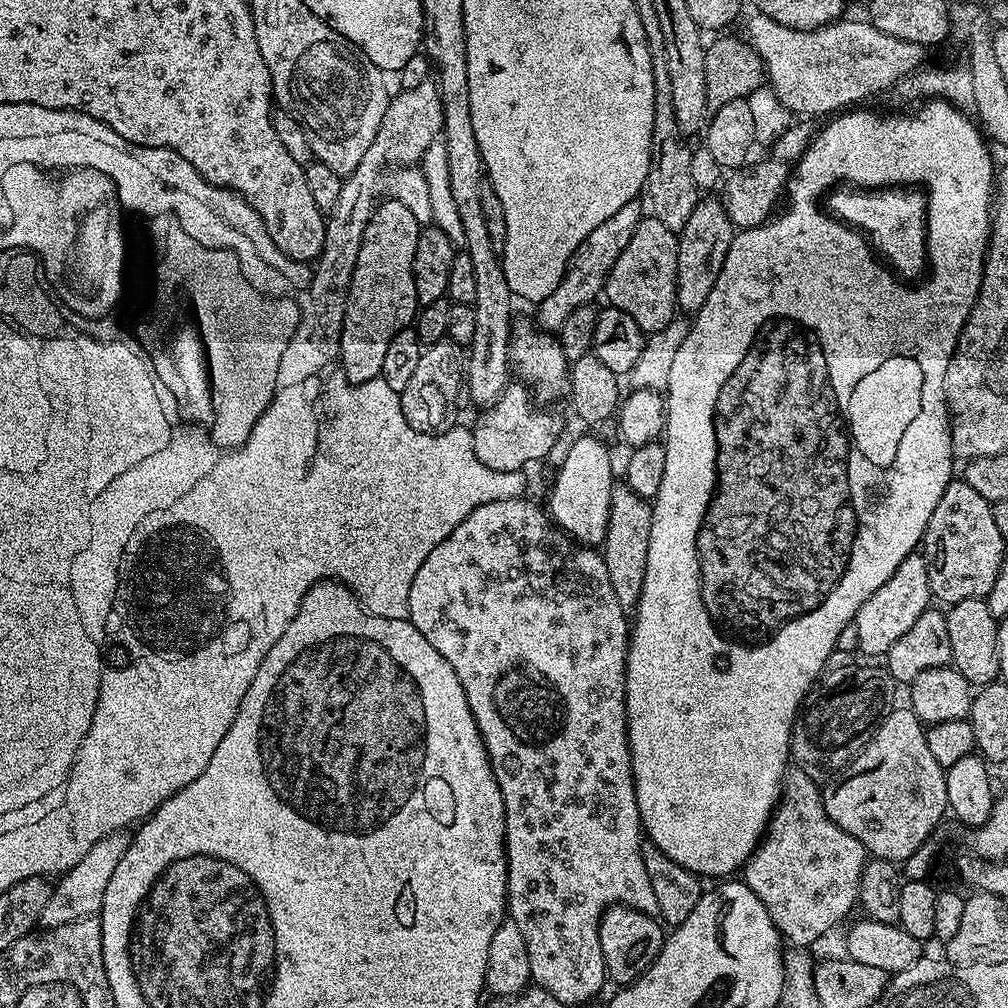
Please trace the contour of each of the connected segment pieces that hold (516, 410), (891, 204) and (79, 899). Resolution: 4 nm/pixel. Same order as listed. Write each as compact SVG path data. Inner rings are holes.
M509 382L500 392L500 397L487 405L480 416L480 421L474 424L472 428L472 437L474 438L474 454L478 454L478 462L482 466L490 466L490 470L499 472L509 472L510 470L524 470L535 460L544 460L552 452L552 447L560 440L560 420L552 412L547 412L547 407L536 409L537 401L534 399L531 391L523 383Z
M900 186L879 190L836 190L827 197L826 208L831 215L863 233L868 243L887 261L897 276L916 278L925 271L928 201L923 191L905 190Z
M121 830L94 842L94 846L90 846L90 850L82 854L79 862L53 883L50 902L46 902L46 910L42 910L40 915L40 924L45 929L57 928L99 913L102 898L106 898L106 886L110 882L110 877L114 875L118 862L122 862L122 854L126 854L129 839L129 833Z

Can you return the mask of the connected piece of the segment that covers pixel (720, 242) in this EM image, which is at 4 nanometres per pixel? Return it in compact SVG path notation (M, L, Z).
M702 198L696 203L696 209L694 210L694 214L690 214L690 222L686 222L686 226L684 227L684 231L679 233L676 245L678 246L678 274L676 275L676 307L679 309L681 313L684 314L694 314L697 310L704 305L706 302L706 298L710 298L710 290L714 286L714 282L718 282L718 274L722 270L722 266L726 262L726 254L730 250L730 246L732 245L732 239L737 234L737 229L734 227L732 220L728 217L728 211L724 208L723 199L716 198L716 200L708 200L712 198Z

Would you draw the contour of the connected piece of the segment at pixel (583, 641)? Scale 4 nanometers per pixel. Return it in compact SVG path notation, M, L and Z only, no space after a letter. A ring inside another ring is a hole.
M528 498L490 502L486 506L478 506L466 519L458 522L458 526L454 526L454 530L445 540L438 542L438 546L434 546L434 550L430 550L430 555L426 557L426 562L422 562L422 566L418 566L418 574L414 574L414 582L410 586L408 619L416 627L418 634L422 634L422 638L426 638L426 642L430 642L430 646L434 646L434 650L438 650L438 654L442 654L442 658L446 658L446 662L450 662L450 666L454 668L454 674L458 674L458 682L462 682L462 690L466 690L466 702L470 702L470 710L474 714L474 722L478 726L480 737L488 751L488 760L492 763L492 773L502 790L502 802L506 810L504 849L508 859L507 915L518 926L518 930L522 930L522 938L526 938L526 954L530 954L530 974L535 987L550 990L550 994L554 994L554 998L558 998L558 1002L562 1002L565 1006L584 1004L587 1000L594 999L599 994L600 987L606 984L604 959L602 958L602 946L600 945L600 916L605 910L614 904L624 904L628 908L644 912L648 916L656 916L658 913L658 902L654 899L654 889L650 887L650 874L646 874L646 862L642 862L642 850L640 849L642 829L640 827L636 791L632 781L632 759L628 749L628 719L626 718L626 694L624 691L626 690L626 658L628 657L630 620L629 617L627 620L624 616L627 616L626 610L620 605L618 598L614 595L614 586L610 586L610 574L606 574L606 562L603 555L595 547L585 546L573 540L561 528L557 528L552 523L547 511L541 505L539 508L538 505L531 504Z

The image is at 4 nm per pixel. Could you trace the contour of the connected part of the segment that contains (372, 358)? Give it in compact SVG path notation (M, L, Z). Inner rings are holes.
M391 198L381 199L372 211L366 234L362 234L338 347L339 371L352 384L379 377L394 334L409 327L418 315L414 250L418 250L421 227L418 218L414 218L402 202Z

